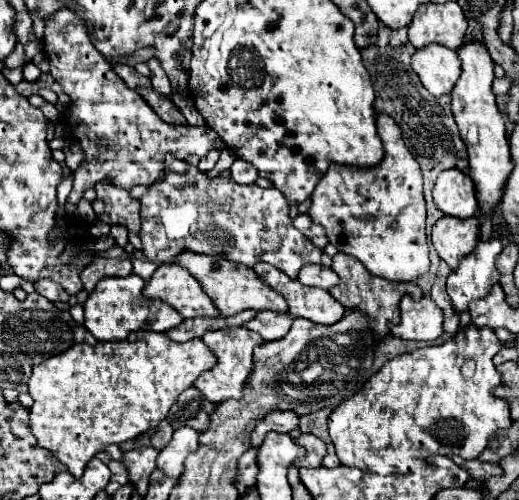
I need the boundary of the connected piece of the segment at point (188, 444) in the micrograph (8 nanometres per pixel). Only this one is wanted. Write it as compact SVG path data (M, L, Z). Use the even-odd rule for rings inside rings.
M190 426L178 428L174 432L170 444L164 450L160 450L158 468L164 470L164 474L170 478L182 476L184 460L186 460L186 456L192 454L192 450L198 450L198 432L192 430Z

